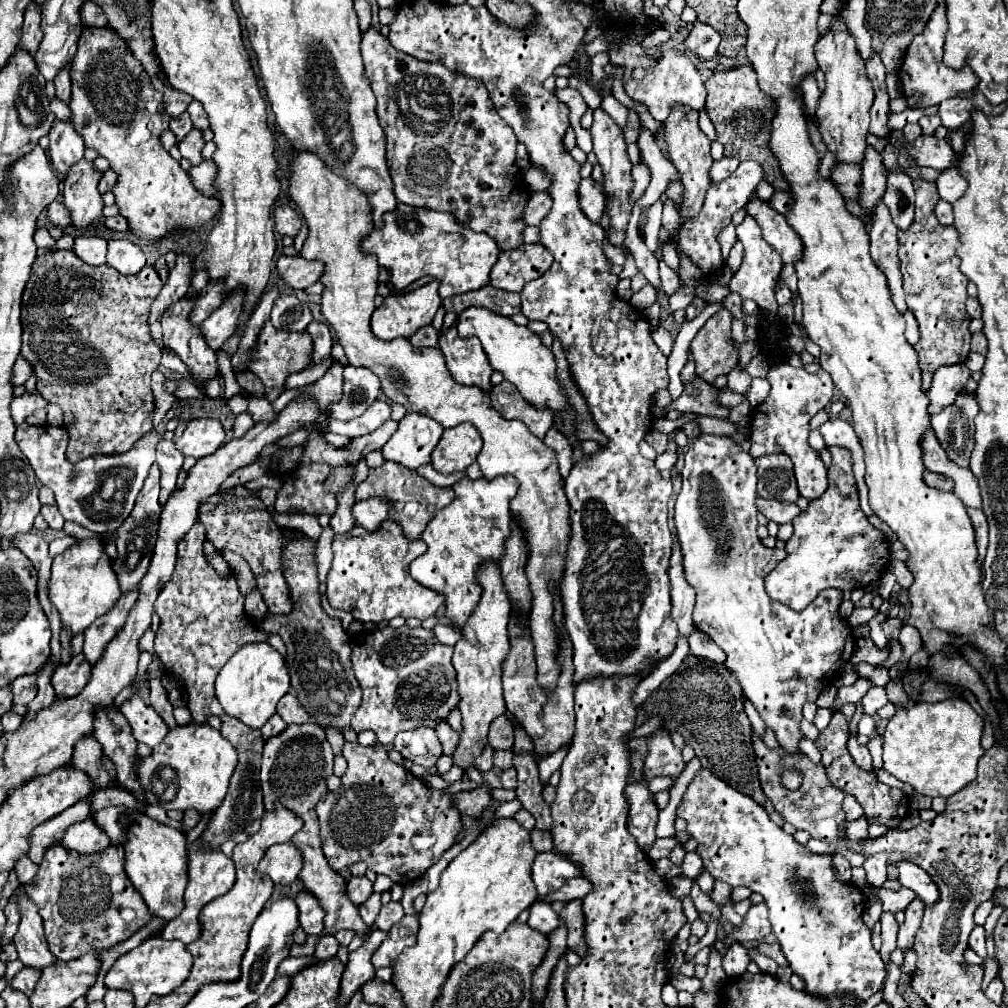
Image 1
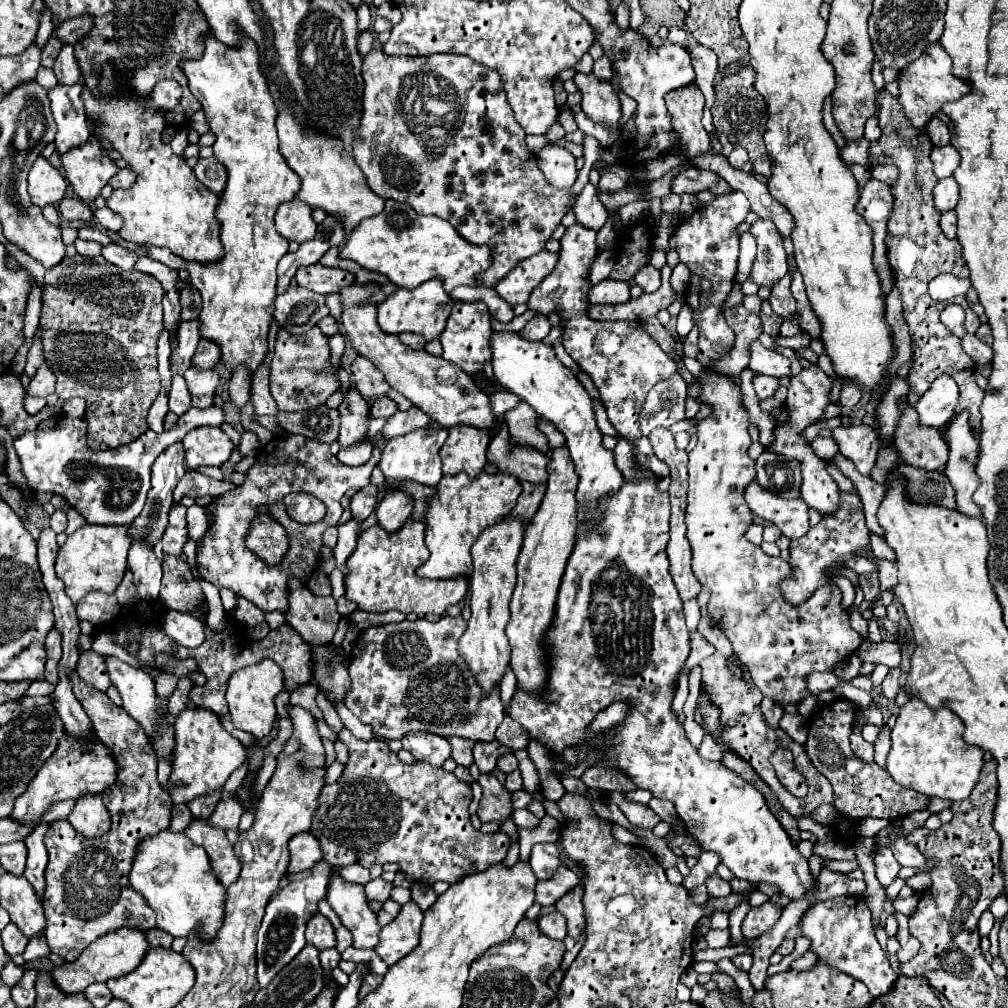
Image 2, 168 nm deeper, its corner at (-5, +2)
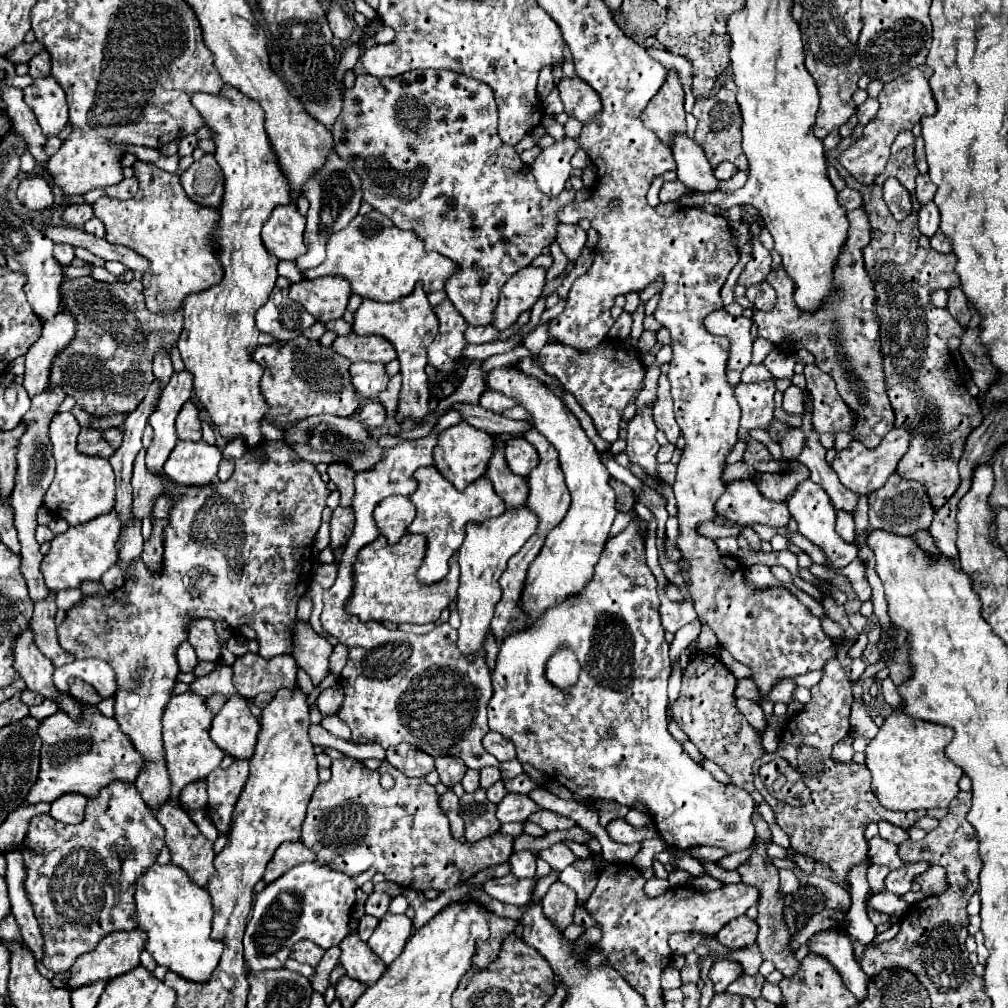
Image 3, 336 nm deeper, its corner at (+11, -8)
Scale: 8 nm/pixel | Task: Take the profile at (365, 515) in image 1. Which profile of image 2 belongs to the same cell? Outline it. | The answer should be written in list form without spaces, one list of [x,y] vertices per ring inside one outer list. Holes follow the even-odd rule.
[[[402,490],[386,492],[382,504],[376,510],[378,524],[388,532],[398,532],[410,518],[412,508],[414,508],[414,500],[410,494]]]

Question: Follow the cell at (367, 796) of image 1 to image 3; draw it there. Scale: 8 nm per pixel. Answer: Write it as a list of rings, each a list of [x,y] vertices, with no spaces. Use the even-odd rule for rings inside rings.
[[[340,756],[332,760],[330,770],[332,778],[316,786],[314,796],[308,804],[306,820],[302,824],[302,844],[316,852],[316,860],[320,866],[340,870],[348,876],[358,876],[368,868],[374,868],[376,872],[382,872],[386,880],[396,882],[402,888],[410,888],[416,892],[446,892],[456,884],[470,880],[480,870],[506,862],[512,854],[512,836],[504,834],[494,834],[474,844],[462,844],[454,840],[450,836],[448,816],[438,802],[440,794],[424,778],[408,778],[400,770],[392,768],[388,762],[384,762],[378,770],[368,770],[360,760],[350,756]],[[384,772],[390,772],[396,780],[394,788],[390,790],[384,790],[380,786],[380,774]]]

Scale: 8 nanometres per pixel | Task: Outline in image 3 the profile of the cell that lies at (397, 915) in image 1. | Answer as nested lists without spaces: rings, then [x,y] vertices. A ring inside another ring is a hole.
[[[366,914],[366,916],[360,920],[360,924],[358,924],[358,934],[360,934],[360,938],[366,942],[366,940],[370,938],[370,934],[374,932],[376,926],[378,926],[378,918]]]

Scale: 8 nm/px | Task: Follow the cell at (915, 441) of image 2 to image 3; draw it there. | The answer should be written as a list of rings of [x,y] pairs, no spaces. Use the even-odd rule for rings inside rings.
[[[864,208],[850,210],[846,216],[850,220],[850,232],[834,274],[836,290],[826,298],[822,310],[800,312],[796,308],[792,300],[794,282],[780,266],[766,278],[778,292],[776,306],[770,312],[754,312],[752,320],[758,324],[758,336],[770,340],[780,350],[792,352],[806,348],[816,356],[816,366],[834,378],[840,396],[856,414],[856,440],[860,440],[866,448],[876,448],[894,428],[894,412],[884,386],[876,294],[862,258],[862,248],[870,242],[870,222]]]

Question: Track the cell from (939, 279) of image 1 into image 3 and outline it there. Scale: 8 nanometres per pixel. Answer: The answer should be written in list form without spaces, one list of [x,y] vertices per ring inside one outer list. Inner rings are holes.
[[[868,98],[864,104],[860,104],[858,110],[856,110],[858,126],[856,126],[856,130],[852,134],[854,138],[846,146],[838,146],[836,150],[828,150],[826,158],[830,158],[834,164],[838,164],[840,176],[846,180],[846,184],[850,188],[856,188],[862,194],[862,198],[864,198],[864,206],[862,208],[868,212],[870,226],[872,226],[872,240],[870,240],[870,244],[862,252],[864,252],[866,272],[868,272],[868,276],[874,282],[874,290],[876,290],[876,298],[878,298],[876,312],[878,312],[878,322],[880,322],[880,338],[882,338],[882,354],[884,354],[886,392],[890,396],[890,402],[892,402],[892,408],[894,408],[894,414],[896,414],[894,426],[908,426],[912,430],[910,448],[902,456],[902,460],[898,462],[898,470],[896,472],[902,478],[916,480],[916,482],[924,484],[926,490],[928,490],[928,496],[932,500],[932,506],[940,508],[944,502],[948,502],[948,498],[956,492],[956,488],[960,484],[958,460],[960,460],[960,456],[964,452],[968,434],[976,426],[980,426],[980,422],[982,422],[978,400],[974,400],[968,394],[964,384],[958,384],[958,372],[956,372],[956,366],[954,366],[950,350],[948,350],[948,340],[952,336],[962,338],[964,328],[960,328],[960,324],[956,322],[956,318],[952,314],[948,314],[944,308],[932,306],[932,302],[930,302],[930,292],[932,290],[936,290],[936,288],[950,290],[950,288],[958,286],[960,280],[958,280],[958,274],[954,272],[956,256],[952,252],[950,254],[942,254],[942,252],[936,252],[934,248],[930,248],[928,238],[924,238],[922,232],[918,230],[920,202],[912,200],[914,212],[908,218],[904,218],[902,222],[896,222],[892,218],[886,202],[884,202],[884,198],[882,198],[882,184],[890,176],[898,178],[900,184],[910,192],[912,198],[916,196],[916,192],[914,192],[914,178],[918,174],[918,168],[916,168],[916,162],[914,162],[914,134],[910,130],[904,130],[904,132],[900,132],[900,136],[896,136],[896,140],[892,144],[892,154],[890,154],[890,160],[888,160],[886,168],[884,168],[884,172],[870,186],[860,184],[858,180],[852,180],[852,174],[840,164],[840,160],[838,160],[840,152],[844,148],[848,148],[852,142],[858,140],[858,136],[862,134],[866,122],[870,122],[876,116],[876,112],[878,112],[878,100],[874,100],[874,98]]]

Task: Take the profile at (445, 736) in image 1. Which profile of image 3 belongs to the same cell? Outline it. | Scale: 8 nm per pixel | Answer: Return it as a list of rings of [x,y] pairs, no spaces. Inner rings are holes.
[[[440,756],[440,758],[436,758],[436,770],[440,774],[440,782],[452,788],[456,782],[462,780],[462,776],[466,772],[466,764],[452,756]]]

